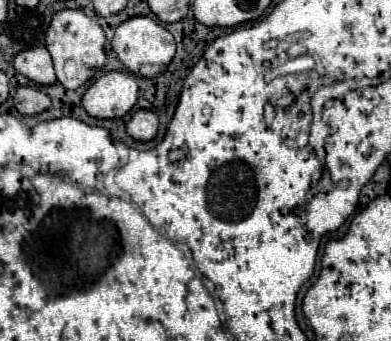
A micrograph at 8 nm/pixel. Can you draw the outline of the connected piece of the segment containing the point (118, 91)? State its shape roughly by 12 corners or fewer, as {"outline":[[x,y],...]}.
{"outline":[[106,72],[84,94],[94,118],[122,118],[138,100],[128,72]]}

